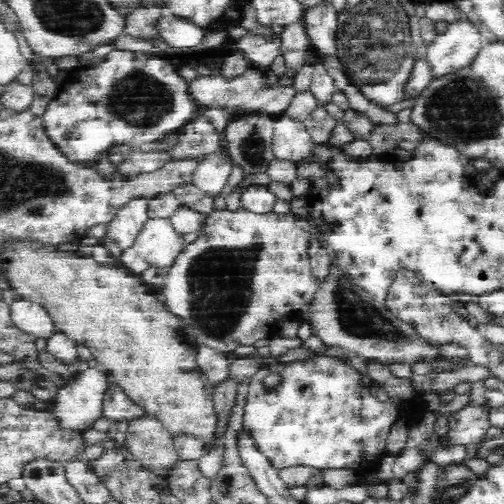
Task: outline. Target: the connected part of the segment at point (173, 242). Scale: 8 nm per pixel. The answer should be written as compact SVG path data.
M148 218L134 243L136 252L152 266L172 266L184 244L169 218Z

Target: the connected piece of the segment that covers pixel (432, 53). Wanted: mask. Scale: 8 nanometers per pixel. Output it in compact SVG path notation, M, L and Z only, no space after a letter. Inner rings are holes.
M470 20L455 21L448 24L446 32L437 34L433 44L427 47L427 58L434 68L434 77L440 78L445 74L452 74L454 71L467 68L478 57L485 43L486 41L480 34L480 28Z

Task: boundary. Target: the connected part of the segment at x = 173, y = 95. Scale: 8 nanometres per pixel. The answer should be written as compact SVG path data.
M112 50L112 52L104 58L102 63L76 68L76 70L72 70L72 72L67 74L66 79L57 92L58 98L51 102L51 106L46 109L46 112L43 114L46 133L50 135L50 140L57 143L58 147L64 151L65 156L68 156L73 162L84 163L86 166L95 166L100 157L107 156L108 147L123 145L128 146L130 149L134 146L140 148L140 145L144 145L146 142L152 143L153 140L158 140L160 138L165 138L170 134L175 134L178 129L192 121L198 113L198 105L191 96L188 80L186 80L186 77L183 77L181 71L179 71L180 67L180 62L172 62L170 58L155 57L153 54L146 54L146 52Z

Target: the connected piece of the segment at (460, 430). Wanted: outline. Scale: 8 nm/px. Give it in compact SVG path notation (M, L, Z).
M466 405L452 416L452 444L462 444L461 448L468 451L466 444L478 446L489 427L486 408Z

